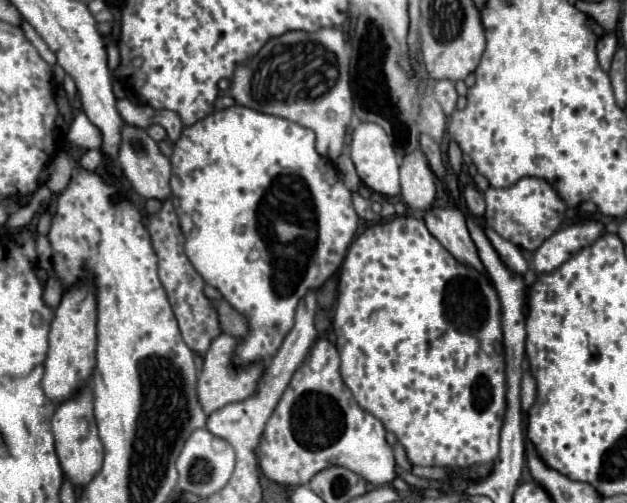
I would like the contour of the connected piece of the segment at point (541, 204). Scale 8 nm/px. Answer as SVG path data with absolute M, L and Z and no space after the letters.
M520 178L508 188L488 188L484 192L484 200L486 226L496 230L502 238L514 242L518 248L530 252L538 250L538 246L542 246L542 242L562 226L566 216L566 202L542 178Z

